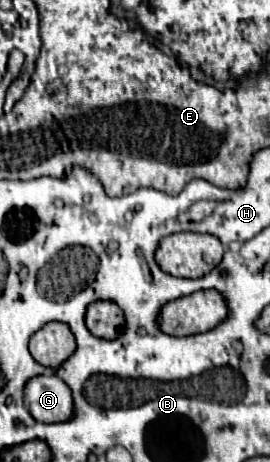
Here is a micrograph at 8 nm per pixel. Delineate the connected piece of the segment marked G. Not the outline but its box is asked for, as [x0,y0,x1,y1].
[24,373,72,423]

